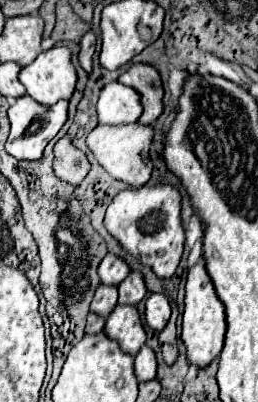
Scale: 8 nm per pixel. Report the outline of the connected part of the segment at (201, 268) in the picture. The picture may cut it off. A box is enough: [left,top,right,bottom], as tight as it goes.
[181,259,225,369]

